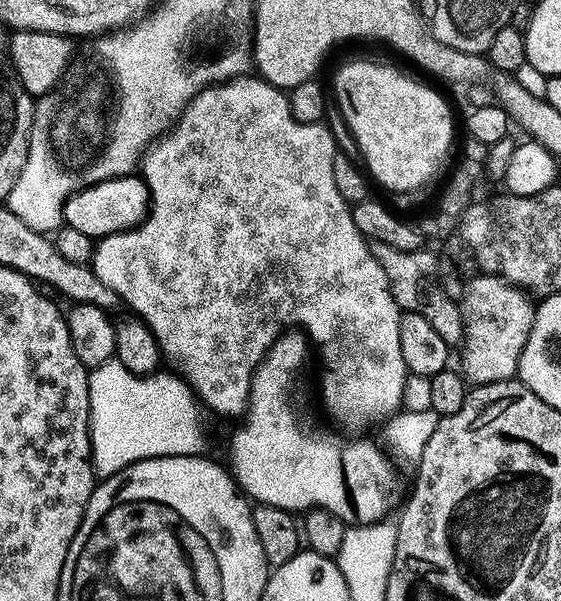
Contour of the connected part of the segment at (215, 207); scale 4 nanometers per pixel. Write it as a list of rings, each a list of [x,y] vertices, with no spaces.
[[[255,75],[240,76],[223,84],[214,85],[202,90],[202,92],[198,93],[196,98],[188,104],[186,110],[180,115],[178,122],[172,126],[172,129],[159,140],[156,140],[142,156],[141,175],[147,184],[150,195],[150,210],[146,218],[138,227],[123,232],[117,232],[98,240],[94,246],[91,268],[93,272],[95,272],[95,276],[103,284],[109,285],[114,292],[117,292],[120,300],[125,305],[127,303],[134,310],[132,312],[147,324],[147,327],[154,333],[154,337],[158,341],[160,352],[166,358],[168,356],[173,362],[179,365],[180,369],[178,368],[178,370],[181,372],[182,378],[189,384],[190,390],[194,392],[202,402],[204,399],[204,401],[219,415],[242,416],[243,412],[247,410],[247,398],[251,392],[251,378],[259,362],[267,355],[267,350],[278,341],[288,329],[304,327],[304,329],[299,329],[305,332],[306,338],[310,340],[314,346],[315,343],[319,346],[319,355],[323,358],[323,403],[326,406],[325,409],[331,415],[332,421],[335,422],[341,430],[348,431],[348,436],[355,437],[360,433],[367,433],[370,427],[375,427],[378,423],[379,426],[386,424],[387,420],[390,419],[392,415],[396,414],[391,410],[391,407],[393,405],[399,407],[400,404],[402,404],[403,390],[405,389],[405,381],[407,380],[409,372],[405,365],[405,357],[401,357],[401,333],[399,332],[399,317],[401,312],[391,292],[389,277],[385,273],[385,269],[380,265],[376,252],[374,250],[370,251],[370,249],[367,248],[367,246],[369,246],[368,240],[359,232],[359,226],[355,223],[355,216],[352,208],[349,206],[348,200],[344,199],[343,194],[337,189],[337,181],[333,181],[333,165],[337,158],[337,152],[335,152],[335,139],[331,136],[331,131],[327,126],[328,124],[326,122],[298,123],[291,115],[290,98],[288,98],[280,88],[275,87],[271,83]]]

